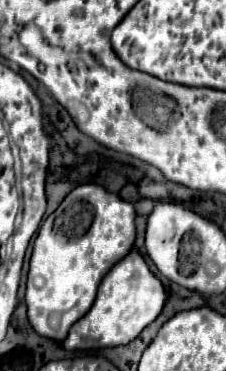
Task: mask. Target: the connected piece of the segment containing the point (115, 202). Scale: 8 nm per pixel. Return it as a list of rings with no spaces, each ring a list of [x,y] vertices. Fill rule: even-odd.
[[[81,184],[41,224],[25,292],[29,324],[37,334],[59,342],[67,338],[71,324],[91,308],[101,278],[133,248],[135,216],[131,202],[107,192],[101,184]]]

